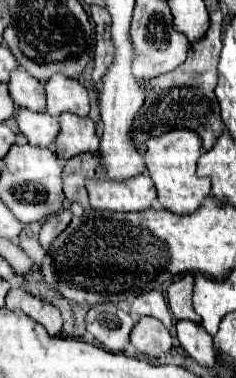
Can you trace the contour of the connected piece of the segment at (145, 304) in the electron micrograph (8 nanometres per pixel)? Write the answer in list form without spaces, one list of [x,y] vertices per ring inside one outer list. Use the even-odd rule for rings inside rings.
[[[153,289],[153,291],[147,291],[147,293],[139,295],[131,305],[131,313],[151,315],[151,317],[159,319],[167,329],[171,327],[171,313],[169,313],[165,297],[163,297],[163,293],[159,289]]]

